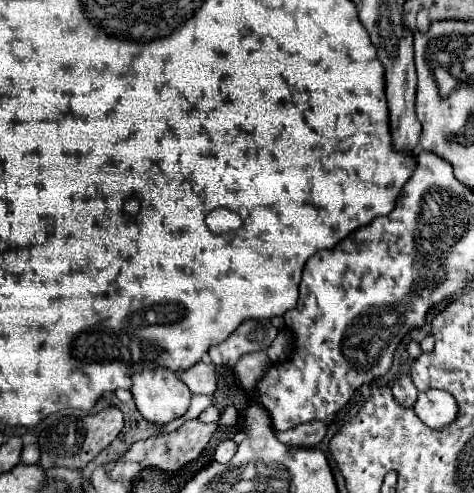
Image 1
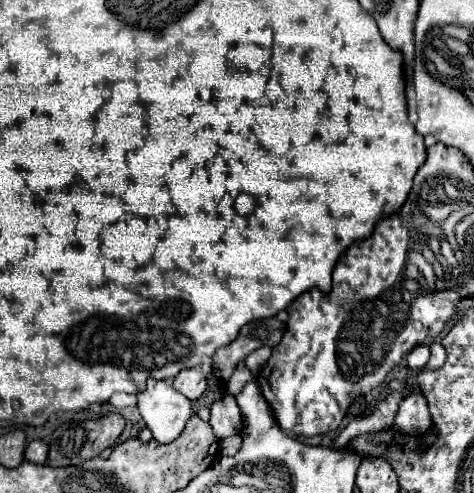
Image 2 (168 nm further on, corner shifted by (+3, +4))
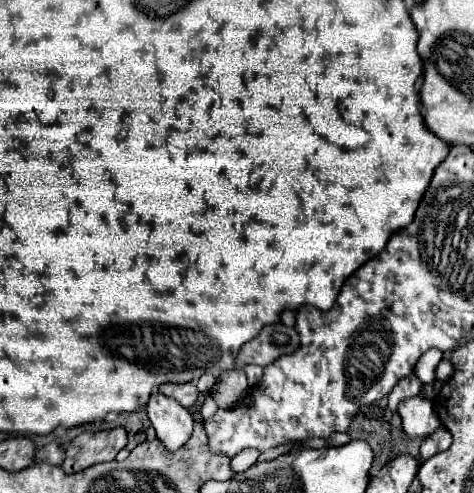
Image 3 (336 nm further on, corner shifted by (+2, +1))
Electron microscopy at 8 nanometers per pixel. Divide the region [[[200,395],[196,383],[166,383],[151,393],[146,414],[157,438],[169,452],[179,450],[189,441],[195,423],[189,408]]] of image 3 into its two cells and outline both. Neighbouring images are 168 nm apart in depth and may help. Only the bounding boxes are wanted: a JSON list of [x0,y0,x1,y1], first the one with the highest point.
[[157,383,201,409],[146,390,194,452]]

